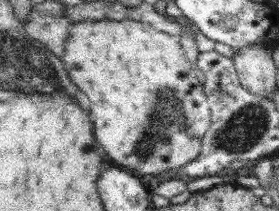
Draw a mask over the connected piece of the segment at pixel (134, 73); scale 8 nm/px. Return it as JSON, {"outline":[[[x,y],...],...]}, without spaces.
{"outline":[[[100,20],[100,21],[81,21],[70,24],[68,26],[68,38],[64,43],[64,53],[62,53],[62,63],[66,67],[66,73],[70,75],[72,83],[86,95],[90,107],[88,113],[92,117],[92,123],[96,123],[96,141],[100,143],[100,147],[104,149],[104,153],[110,157],[110,161],[114,161],[116,166],[124,167],[124,170],[132,171],[132,173],[140,178],[154,180],[155,175],[168,171],[168,169],[178,169],[186,163],[191,162],[198,156],[202,149],[202,141],[204,132],[208,129],[211,122],[210,101],[204,97],[202,93],[202,85],[198,83],[194,69],[190,67],[190,63],[186,61],[178,41],[175,36],[167,33],[156,31],[155,28],[148,23],[142,23],[138,20]]]}

